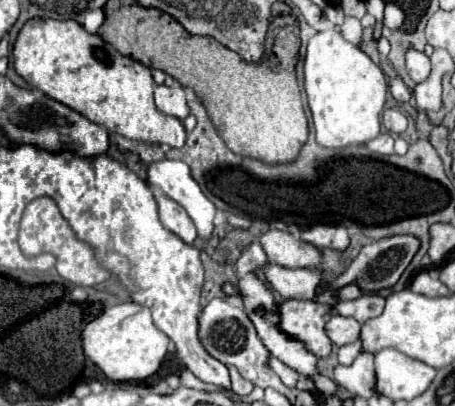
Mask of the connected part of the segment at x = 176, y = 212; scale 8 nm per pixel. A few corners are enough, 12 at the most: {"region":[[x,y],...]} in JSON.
{"region":[[168,196],[158,198],[160,222],[186,244],[196,240],[188,212]]}

